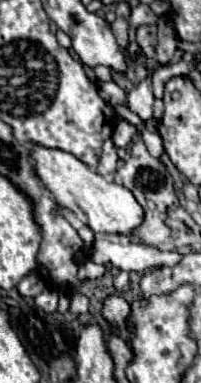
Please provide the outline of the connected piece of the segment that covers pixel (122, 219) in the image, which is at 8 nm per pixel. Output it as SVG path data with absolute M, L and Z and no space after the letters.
M33 146L31 158L35 160L37 176L41 178L45 188L55 196L55 200L63 208L73 210L77 218L85 222L95 234L131 238L139 228L139 224L143 224L143 208L135 200L135 196L127 188L115 182L105 182L103 176L89 170L89 166L77 160L73 154L57 148L51 150L51 148Z

